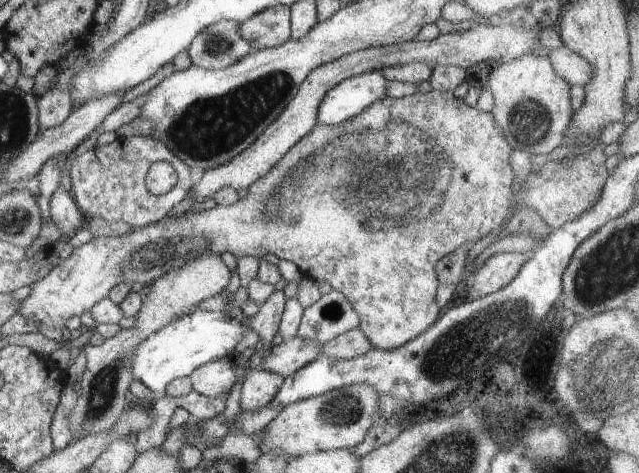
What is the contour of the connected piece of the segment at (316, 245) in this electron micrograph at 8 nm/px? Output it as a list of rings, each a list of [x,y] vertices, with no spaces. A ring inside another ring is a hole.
[[[432,90],[428,93],[416,92],[415,94],[400,98],[391,98],[390,96],[383,97],[379,102],[374,102],[358,115],[340,122],[339,124],[329,126],[326,124],[318,124],[308,135],[305,135],[282,159],[264,176],[258,178],[249,188],[247,199],[239,199],[238,203],[231,206],[216,205],[216,207],[201,211],[191,211],[177,218],[166,217],[160,223],[150,224],[141,228],[135,228],[134,231],[122,237],[98,236],[94,237],[88,243],[79,247],[75,247],[72,253],[52,268],[52,271],[45,275],[42,279],[35,281],[29,286],[29,294],[25,297],[17,312],[22,318],[29,322],[34,322],[38,333],[42,333],[48,339],[62,340],[62,329],[66,327],[66,321],[74,315],[82,315],[85,311],[96,305],[101,299],[107,297],[110,290],[119,283],[128,282],[130,285],[134,282],[149,284],[153,279],[167,274],[167,271],[176,269],[177,267],[187,264],[189,259],[195,258],[200,254],[213,251],[217,254],[222,254],[229,251],[232,255],[236,255],[238,259],[242,256],[254,256],[261,260],[261,256],[266,253],[273,253],[279,259],[292,261],[299,271],[304,276],[308,276],[313,280],[327,281],[332,289],[338,290],[352,304],[352,307],[358,312],[361,317],[359,328],[362,333],[370,340],[374,348],[383,350],[391,350],[392,348],[404,345],[408,340],[414,339],[423,331],[426,331],[437,319],[440,307],[436,304],[436,289],[438,289],[438,279],[436,278],[435,265],[439,259],[442,259],[448,253],[452,253],[466,241],[479,240],[484,235],[488,234],[496,228],[502,220],[511,212],[512,203],[516,205],[513,213],[524,206],[536,210],[544,223],[552,227],[552,231],[557,227],[563,226],[565,223],[579,218],[584,211],[593,207],[594,202],[601,196],[602,188],[608,179],[611,172],[604,166],[604,162],[608,157],[604,155],[603,150],[605,145],[598,143],[596,147],[592,147],[590,151],[570,157],[570,159],[548,161],[540,171],[530,173],[524,186],[521,186],[519,191],[514,193],[514,173],[510,165],[510,153],[513,148],[507,142],[506,136],[502,128],[495,122],[491,112],[477,109],[468,106],[462,98],[454,96],[453,92],[441,92]],[[240,219],[260,219],[264,221],[264,229],[256,231],[250,229],[242,229],[240,227]]]

